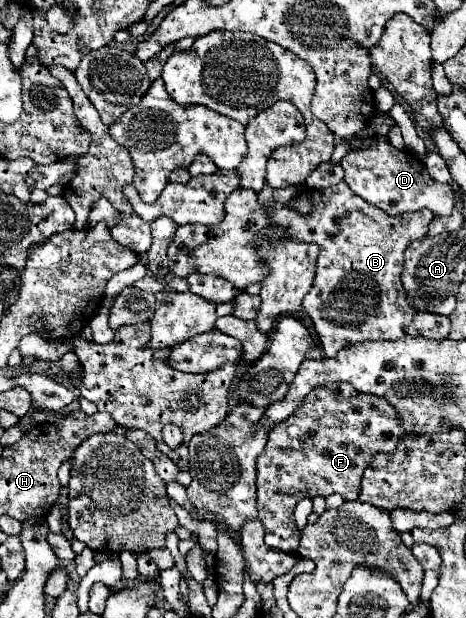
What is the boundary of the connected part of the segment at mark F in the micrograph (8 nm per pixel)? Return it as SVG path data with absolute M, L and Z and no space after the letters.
M347 382L313 388L305 396L303 404L287 420L275 424L275 428L269 430L267 448L257 458L257 506L259 520L263 522L267 532L265 544L283 552L297 552L299 530L293 520L293 510L299 498L329 496L335 492L341 494L345 500L357 500L361 476L371 458L379 452L393 452L405 434L407 432L403 432L399 414L381 396L363 394Z

